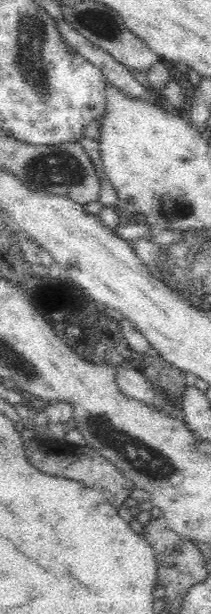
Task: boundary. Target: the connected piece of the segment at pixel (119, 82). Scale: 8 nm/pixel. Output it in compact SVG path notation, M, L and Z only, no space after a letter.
M62 18L55 19L58 30L64 38L64 42L76 52L80 52L87 60L90 60L102 74L120 92L133 97L134 99L146 99L150 102L161 103L150 98L146 87L141 85L119 61L116 61L107 51L94 45L90 40L80 35L72 26L65 23Z

